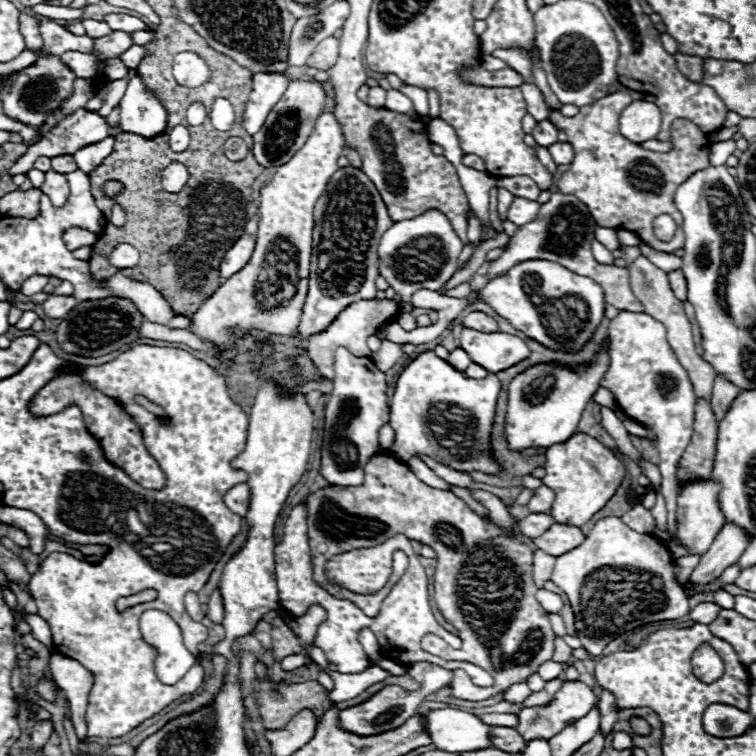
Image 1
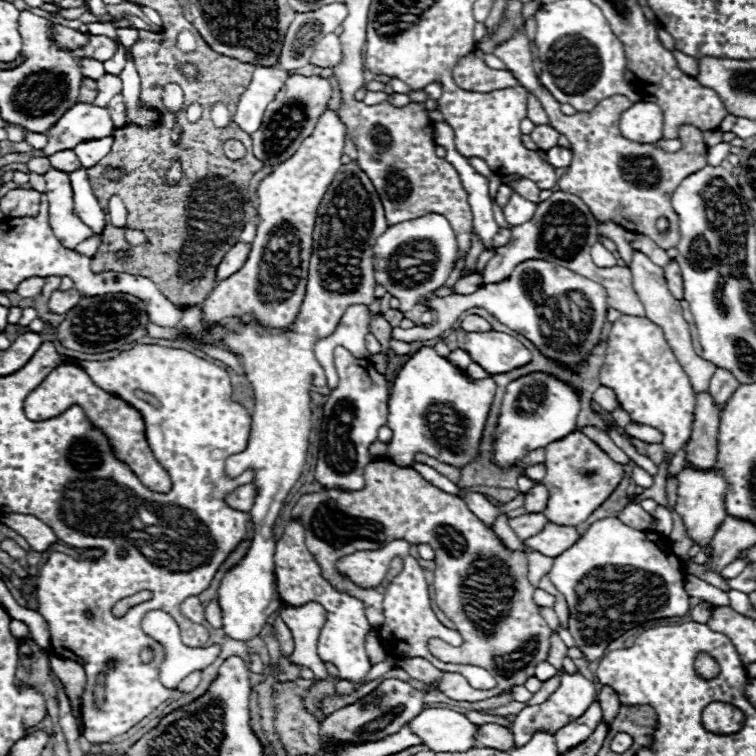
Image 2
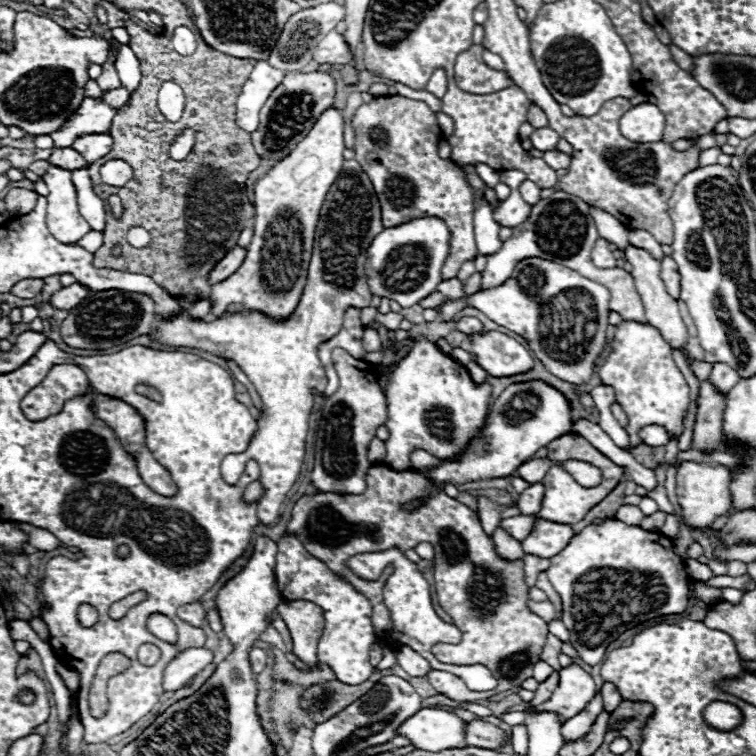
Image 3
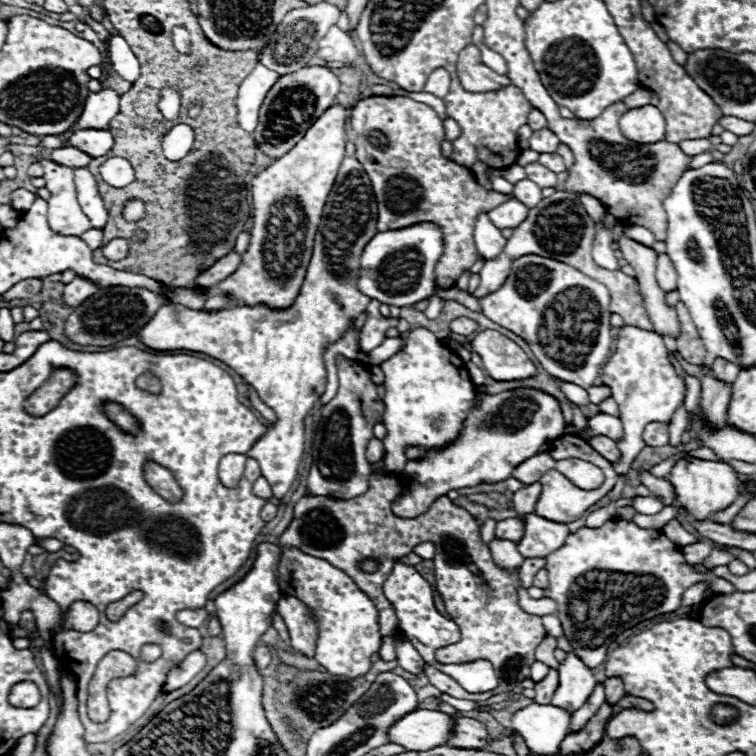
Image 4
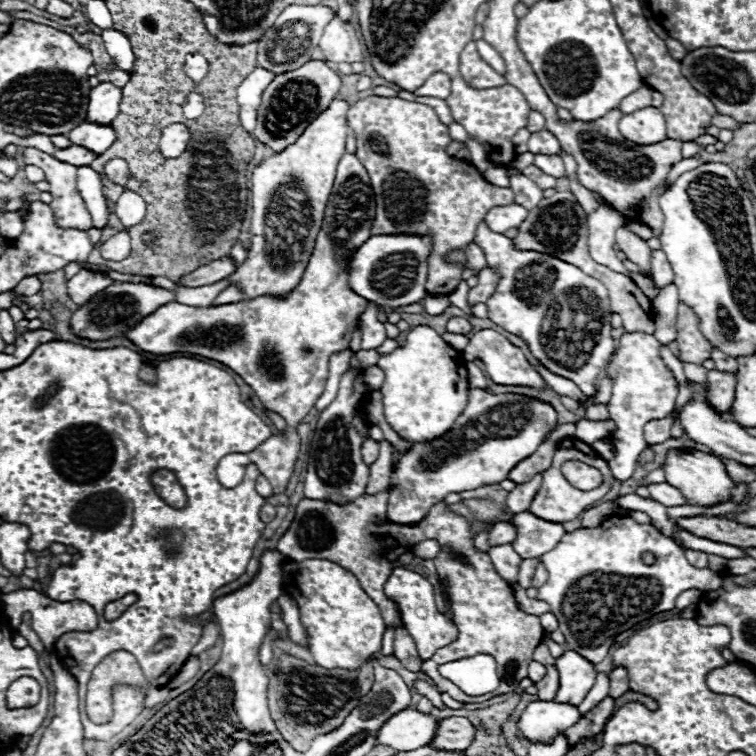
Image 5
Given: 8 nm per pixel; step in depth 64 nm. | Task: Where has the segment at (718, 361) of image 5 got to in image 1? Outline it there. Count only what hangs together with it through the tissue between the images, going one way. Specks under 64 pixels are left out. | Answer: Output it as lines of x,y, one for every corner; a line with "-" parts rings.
716,376
714,388
712,388
712,400
710,402
712,402
712,410
714,410
718,422
724,418
724,414
728,412
732,400
738,396
738,392
740,392
738,386
730,384
724,376

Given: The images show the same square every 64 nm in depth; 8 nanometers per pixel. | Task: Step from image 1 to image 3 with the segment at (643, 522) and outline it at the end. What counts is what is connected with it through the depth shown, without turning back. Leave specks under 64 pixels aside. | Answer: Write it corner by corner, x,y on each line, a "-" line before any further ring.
620,506
614,518
616,518
616,520
622,520
622,522
626,522
626,524
638,526
640,520
644,518
644,514
642,514
642,510
640,510
638,506

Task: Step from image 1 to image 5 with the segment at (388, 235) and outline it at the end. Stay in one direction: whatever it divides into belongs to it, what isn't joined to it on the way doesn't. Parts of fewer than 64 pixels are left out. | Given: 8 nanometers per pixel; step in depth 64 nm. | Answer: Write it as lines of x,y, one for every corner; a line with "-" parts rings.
370,236
370,240
366,240
350,260
350,288
368,302
386,308
420,302
428,294
424,286
430,244
430,238
418,236

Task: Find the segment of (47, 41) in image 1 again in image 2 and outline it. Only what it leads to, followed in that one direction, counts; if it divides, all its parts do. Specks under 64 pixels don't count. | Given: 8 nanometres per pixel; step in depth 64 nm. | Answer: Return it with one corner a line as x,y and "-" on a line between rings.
56,24
56,28
54,28
54,36
56,36
56,42
64,48
64,46
68,46
68,48
78,48
78,46
84,46
86,44
86,40
88,40
88,34
80,34
78,30
72,30
72,28
66,28
66,26
60,26
60,24

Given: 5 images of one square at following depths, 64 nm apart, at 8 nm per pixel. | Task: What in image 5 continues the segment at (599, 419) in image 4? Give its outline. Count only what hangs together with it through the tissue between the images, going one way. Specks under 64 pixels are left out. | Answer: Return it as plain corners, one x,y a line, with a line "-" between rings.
582,420
582,422
584,422
582,426
576,426
576,438
586,442
586,444
592,444
594,440
612,436
612,432
614,432
614,422
612,420
608,420
608,422
588,422
588,420

